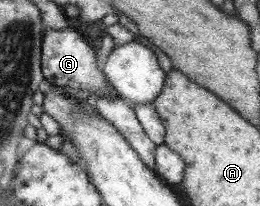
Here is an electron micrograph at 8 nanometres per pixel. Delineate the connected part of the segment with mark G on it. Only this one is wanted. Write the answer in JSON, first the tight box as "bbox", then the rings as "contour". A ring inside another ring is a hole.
{"bbox":[40,27,116,95],"contour":[[[72,27],[58,30],[44,28],[44,31],[42,31],[41,52],[40,68],[44,82],[56,84],[56,86],[78,88],[78,90],[95,91],[96,95],[100,93],[100,89],[102,89],[102,93],[116,93],[109,86],[100,64],[96,61],[90,42],[79,30]],[[104,89],[108,89],[108,92],[104,92]]]}

